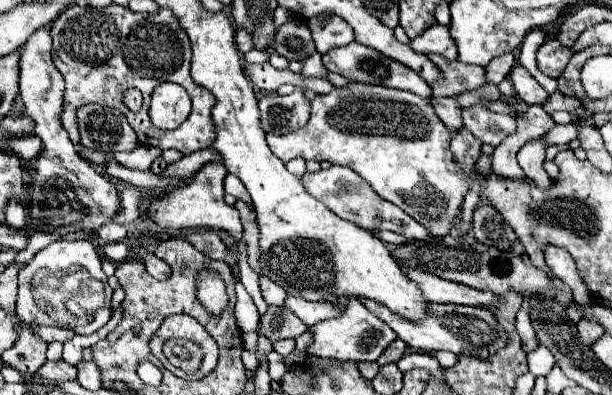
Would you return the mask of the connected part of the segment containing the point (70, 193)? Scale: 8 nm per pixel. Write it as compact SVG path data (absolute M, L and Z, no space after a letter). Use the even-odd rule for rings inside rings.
M39 27L23 45L19 61L19 95L27 115L37 123L35 135L39 135L43 141L43 151L35 161L37 175L33 179L29 227L33 231L57 235L97 231L101 225L111 223L121 209L121 195L113 179L99 173L75 151L75 145L59 123L63 89L63 77L51 61L51 31L49 27Z

